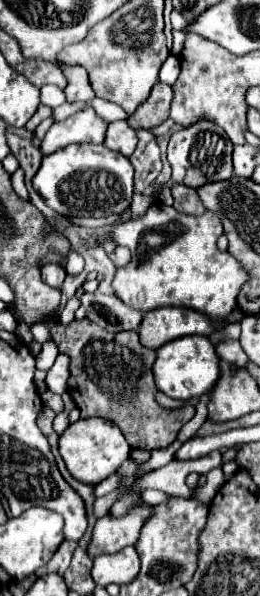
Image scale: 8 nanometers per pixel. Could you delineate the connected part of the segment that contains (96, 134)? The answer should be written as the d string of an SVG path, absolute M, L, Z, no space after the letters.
M92 108L80 110L74 116L54 122L50 126L44 140L40 142L40 152L44 156L44 154L56 152L68 144L80 144L80 142L102 144L106 126L108 126L108 122L104 122Z

